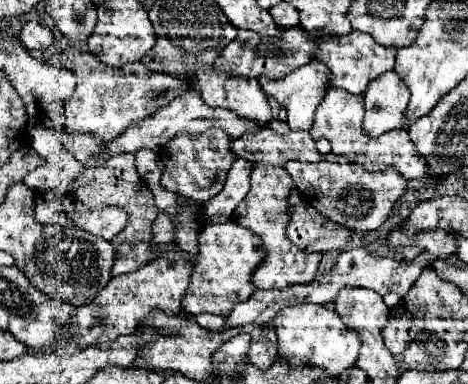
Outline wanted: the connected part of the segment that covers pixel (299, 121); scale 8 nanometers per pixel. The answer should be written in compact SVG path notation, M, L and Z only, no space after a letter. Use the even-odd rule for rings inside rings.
M318 59L310 61L308 65L302 65L302 67L294 69L288 77L284 77L280 81L270 81L266 77L260 77L260 85L262 85L264 93L268 97L274 97L288 111L286 123L290 125L290 129L300 129L300 131L308 131L312 127L314 111L322 103L322 97L324 97L324 93L328 89L326 81L330 81L330 71Z

